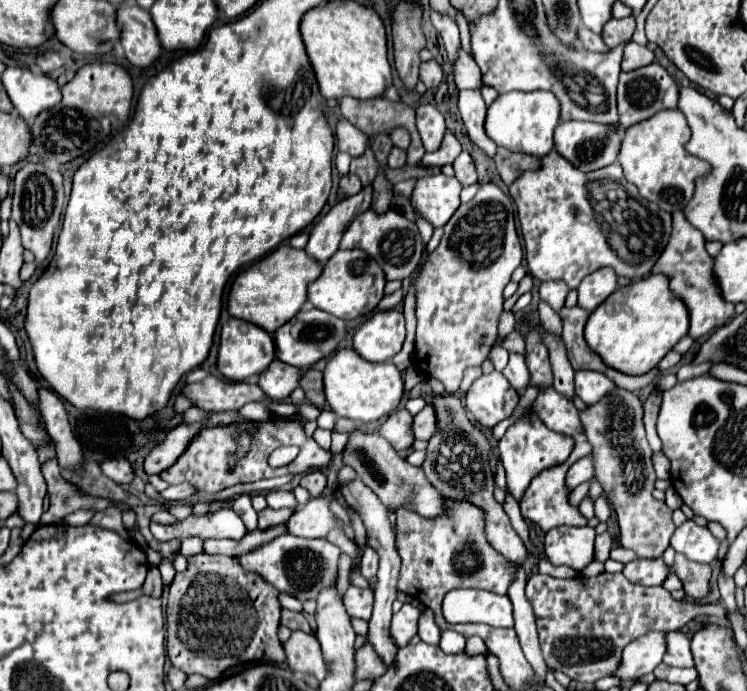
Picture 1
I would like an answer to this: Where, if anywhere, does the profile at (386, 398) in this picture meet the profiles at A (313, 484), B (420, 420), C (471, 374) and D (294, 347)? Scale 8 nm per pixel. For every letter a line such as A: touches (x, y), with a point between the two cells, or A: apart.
A: apart
B: apart
C: apart
D: touches (337, 348)

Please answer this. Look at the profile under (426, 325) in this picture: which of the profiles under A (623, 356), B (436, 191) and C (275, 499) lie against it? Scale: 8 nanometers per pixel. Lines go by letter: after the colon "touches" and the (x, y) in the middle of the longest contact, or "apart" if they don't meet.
A: apart
B: touches (452, 215)
C: apart

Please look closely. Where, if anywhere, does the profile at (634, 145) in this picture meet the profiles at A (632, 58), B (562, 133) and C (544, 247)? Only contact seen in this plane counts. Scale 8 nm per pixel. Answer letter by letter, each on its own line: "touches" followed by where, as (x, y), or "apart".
A: apart
B: touches (619, 146)
C: touches (638, 191)

